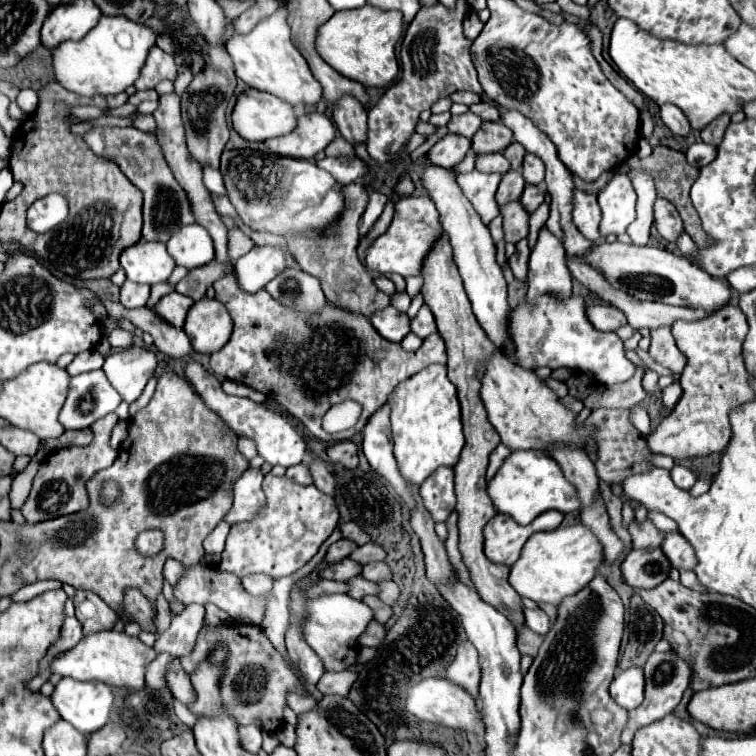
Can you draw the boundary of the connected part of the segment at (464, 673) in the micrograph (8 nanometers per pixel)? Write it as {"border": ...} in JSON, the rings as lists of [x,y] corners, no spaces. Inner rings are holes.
{"border":[[[469,641],[461,643],[457,649],[455,661],[447,669],[447,679],[453,683],[459,683],[463,689],[467,689],[475,699],[479,697],[479,681],[481,681],[481,665],[479,665],[479,653],[475,645]]]}

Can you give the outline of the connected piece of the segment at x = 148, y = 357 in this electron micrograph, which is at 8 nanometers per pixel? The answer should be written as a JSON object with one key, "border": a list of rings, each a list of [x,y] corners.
{"border":[[[145,347],[123,349],[105,361],[103,371],[109,383],[123,395],[123,401],[133,403],[147,381],[155,375],[157,355]]]}

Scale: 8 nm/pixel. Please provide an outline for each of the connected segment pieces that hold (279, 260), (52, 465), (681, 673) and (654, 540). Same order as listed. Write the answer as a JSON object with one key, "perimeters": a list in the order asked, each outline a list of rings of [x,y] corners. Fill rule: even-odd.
{"perimeters":[[[[255,247],[239,257],[233,267],[239,287],[247,293],[257,293],[285,269],[285,257],[275,247]]],[[[115,413],[105,415],[90,426],[93,431],[93,441],[87,447],[67,447],[61,451],[55,451],[49,455],[49,459],[45,459],[33,479],[33,487],[31,493],[21,509],[23,517],[27,523],[39,523],[39,521],[47,521],[47,519],[55,519],[59,515],[69,515],[69,513],[77,513],[89,507],[89,497],[87,497],[87,489],[85,483],[101,469],[107,469],[115,463],[117,459],[117,451],[113,451],[109,447],[109,437],[111,437],[111,429],[115,427],[115,423],[119,421],[119,417]]],[[[655,651],[647,659],[643,669],[645,669],[645,681],[647,681],[647,685],[645,685],[645,701],[643,701],[643,705],[639,709],[629,711],[629,723],[627,723],[627,727],[625,727],[623,735],[621,735],[621,743],[625,743],[625,745],[631,745],[633,733],[637,729],[641,729],[643,725],[649,725],[651,721],[657,721],[657,719],[665,717],[667,713],[671,713],[679,705],[679,701],[683,697],[683,691],[691,683],[691,667],[675,651],[665,651],[665,653],[657,653]]],[[[649,519],[643,523],[631,523],[627,525],[627,531],[633,539],[633,549],[649,549],[649,547],[661,547],[663,543],[663,531],[659,531]]]]}

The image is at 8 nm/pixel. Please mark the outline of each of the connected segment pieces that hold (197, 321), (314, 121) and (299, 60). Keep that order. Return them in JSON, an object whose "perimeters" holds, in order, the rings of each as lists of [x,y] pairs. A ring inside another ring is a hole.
{"perimeters":[[[[199,299],[187,313],[183,331],[187,333],[191,347],[197,353],[215,353],[231,337],[231,317],[229,311],[221,307],[217,299]]],[[[305,113],[297,117],[297,127],[275,139],[267,139],[265,145],[271,153],[295,159],[313,159],[335,137],[335,125],[323,113]]],[[[279,9],[265,17],[247,35],[237,35],[227,41],[227,53],[233,59],[235,75],[249,87],[267,91],[285,103],[297,105],[317,105],[323,97],[319,81],[313,77],[307,61],[291,43],[291,29],[287,25],[287,9]],[[231,45],[231,47],[229,47]]]]}

